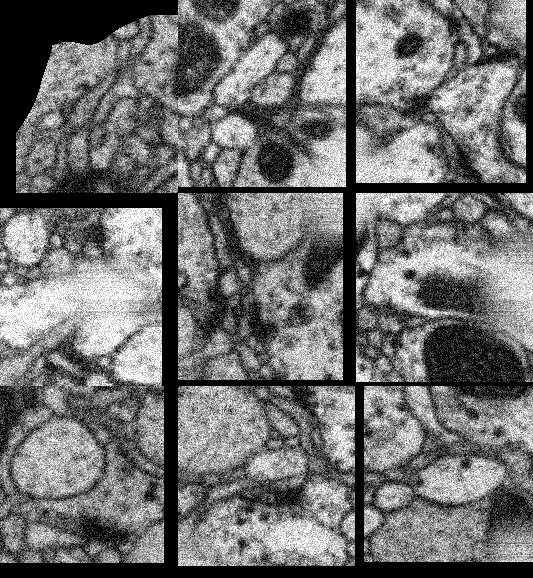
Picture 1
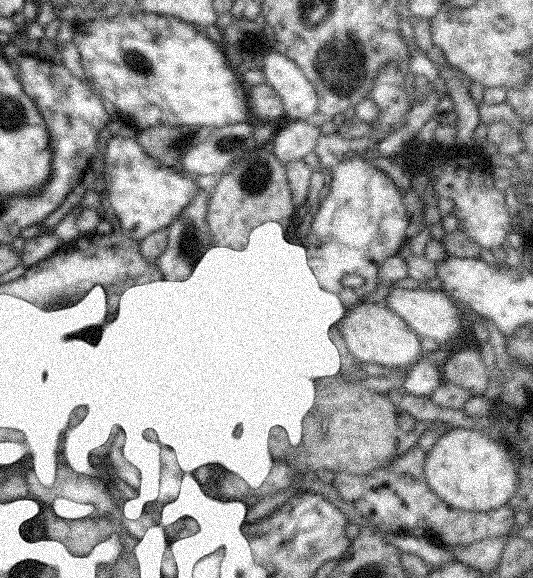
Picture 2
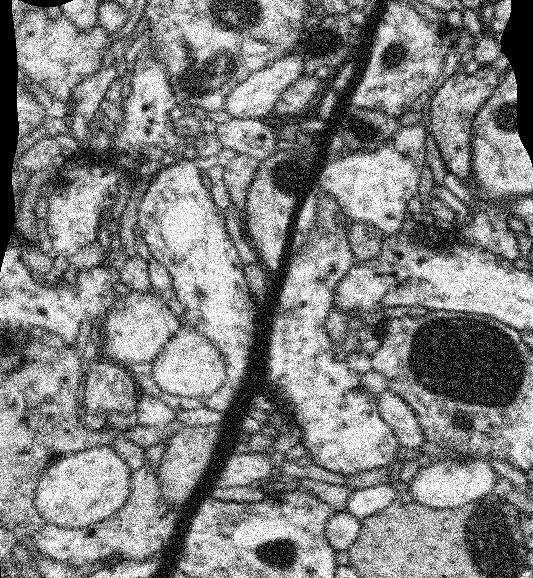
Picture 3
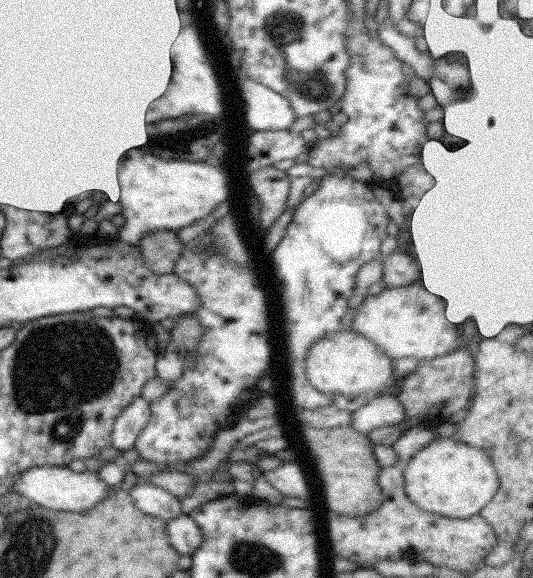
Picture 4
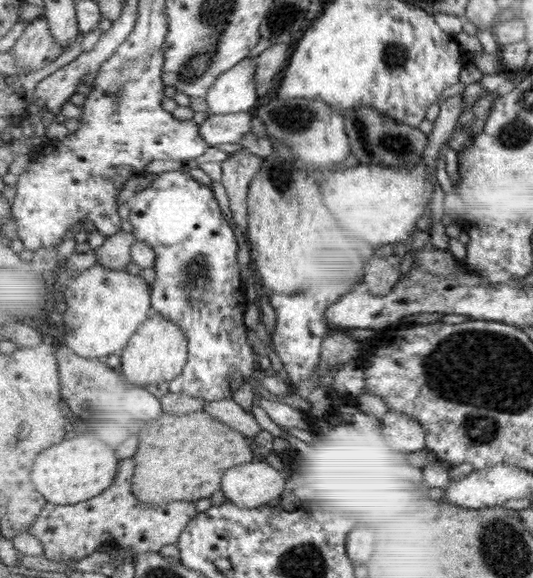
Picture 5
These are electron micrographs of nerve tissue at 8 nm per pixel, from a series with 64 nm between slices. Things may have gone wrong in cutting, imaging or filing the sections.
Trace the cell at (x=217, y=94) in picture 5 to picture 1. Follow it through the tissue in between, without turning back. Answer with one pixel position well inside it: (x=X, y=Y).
(x=233, y=91)

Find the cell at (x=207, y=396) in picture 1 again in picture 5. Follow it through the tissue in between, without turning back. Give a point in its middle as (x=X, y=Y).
(x=178, y=457)

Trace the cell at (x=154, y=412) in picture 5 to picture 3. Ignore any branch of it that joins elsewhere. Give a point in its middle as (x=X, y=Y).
(x=150, y=412)

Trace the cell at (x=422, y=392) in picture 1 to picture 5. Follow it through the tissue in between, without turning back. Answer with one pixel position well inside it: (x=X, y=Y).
(x=403, y=435)

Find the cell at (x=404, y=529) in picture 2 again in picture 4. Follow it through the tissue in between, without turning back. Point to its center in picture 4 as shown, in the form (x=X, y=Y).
(x=398, y=528)

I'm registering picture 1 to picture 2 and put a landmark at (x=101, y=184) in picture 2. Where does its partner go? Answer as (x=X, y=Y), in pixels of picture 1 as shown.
(x=445, y=167)

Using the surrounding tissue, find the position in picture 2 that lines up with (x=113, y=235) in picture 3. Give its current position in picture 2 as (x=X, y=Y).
(x=437, y=231)

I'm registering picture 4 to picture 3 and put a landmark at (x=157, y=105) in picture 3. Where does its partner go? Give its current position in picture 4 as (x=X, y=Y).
(x=364, y=110)

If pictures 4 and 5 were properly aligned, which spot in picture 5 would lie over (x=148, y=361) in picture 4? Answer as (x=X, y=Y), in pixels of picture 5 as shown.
(x=381, y=370)

